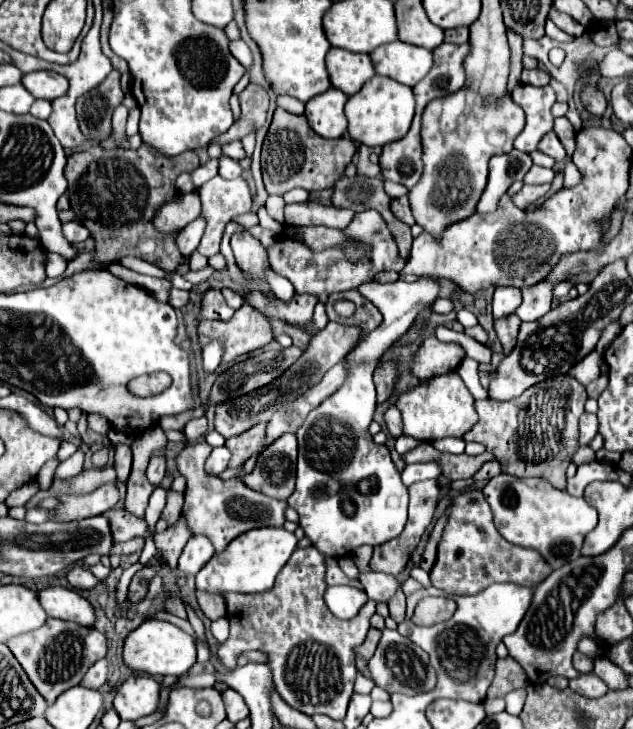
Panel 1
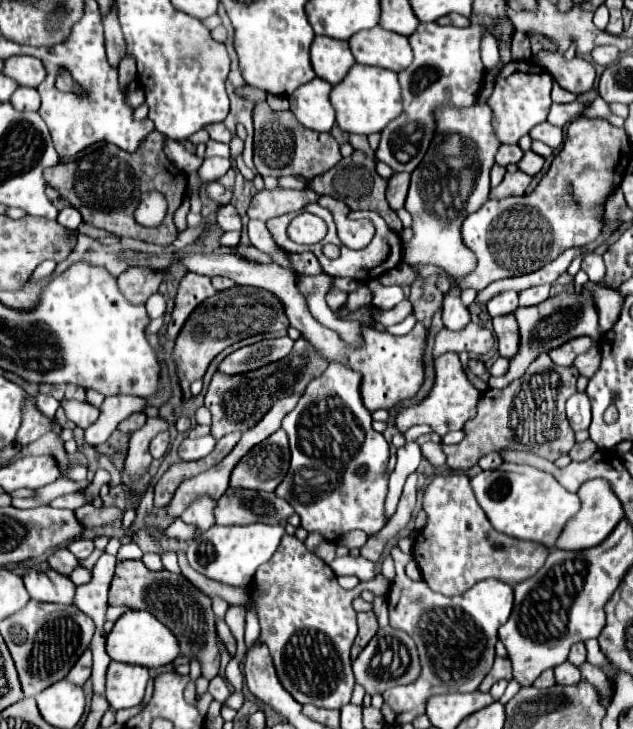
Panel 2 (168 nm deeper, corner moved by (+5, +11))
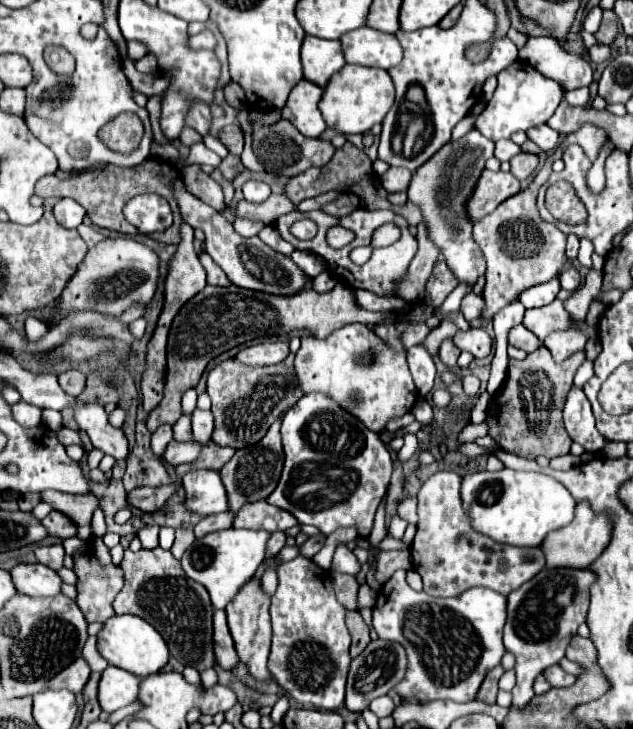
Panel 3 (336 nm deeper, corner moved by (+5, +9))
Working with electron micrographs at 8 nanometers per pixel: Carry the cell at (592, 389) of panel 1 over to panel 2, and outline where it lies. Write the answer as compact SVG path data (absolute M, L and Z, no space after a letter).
M591 348L591 352L585 352L585 354L577 356L573 366L575 366L575 368L579 370L579 374L585 376L585 378L595 376L595 372L597 372L599 366L601 366L601 352L599 352L599 348Z

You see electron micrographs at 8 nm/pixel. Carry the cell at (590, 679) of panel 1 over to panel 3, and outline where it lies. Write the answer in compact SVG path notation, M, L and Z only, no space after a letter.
M557 664L555 666L549 666L547 670L543 670L543 676L555 688L565 688L565 686L571 686L571 682L575 682L575 676L563 672Z

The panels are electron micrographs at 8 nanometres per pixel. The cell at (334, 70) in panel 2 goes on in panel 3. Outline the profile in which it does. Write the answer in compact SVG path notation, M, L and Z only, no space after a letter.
M305 36L301 46L301 64L303 78L323 88L329 82L329 78L345 66L341 42Z

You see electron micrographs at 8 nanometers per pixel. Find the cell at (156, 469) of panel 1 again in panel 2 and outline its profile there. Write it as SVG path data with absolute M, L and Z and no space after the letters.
M161 432L151 440L151 456L153 458L163 458L169 446L169 432Z

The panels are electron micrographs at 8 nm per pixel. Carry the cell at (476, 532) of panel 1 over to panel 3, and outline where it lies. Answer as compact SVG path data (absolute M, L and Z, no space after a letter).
M455 472L433 474L419 490L419 520L417 534L411 544L413 568L423 578L423 590L431 596L459 596L467 588L485 586L503 596L509 596L521 584L529 582L545 566L541 548L517 548L493 542L475 534L463 514L459 498L461 476Z

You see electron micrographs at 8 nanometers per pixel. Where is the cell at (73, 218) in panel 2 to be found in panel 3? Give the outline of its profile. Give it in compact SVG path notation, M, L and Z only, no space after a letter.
M61 198L55 208L53 208L53 214L57 218L57 222L65 228L77 228L83 218L85 218L85 210L81 204L77 204L75 200L71 198Z

